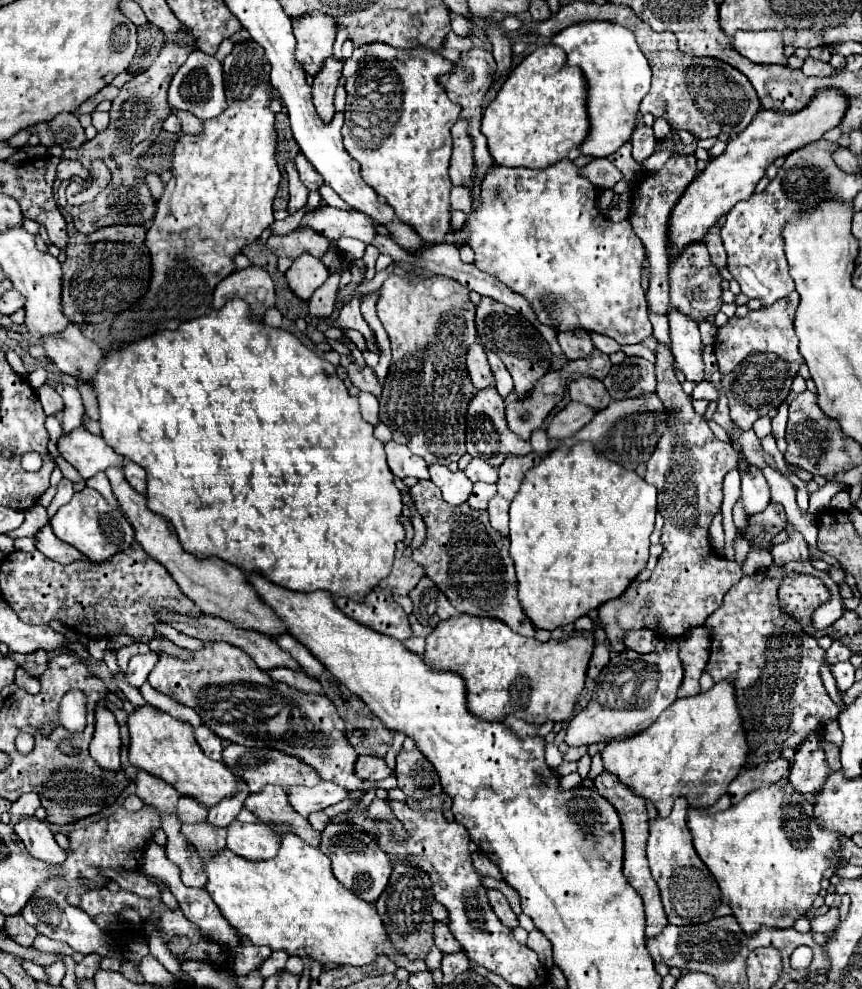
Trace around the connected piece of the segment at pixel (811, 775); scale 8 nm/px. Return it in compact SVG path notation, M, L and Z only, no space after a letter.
M819 733L805 741L795 755L795 765L791 769L791 785L797 793L801 793L811 805L815 805L815 795L823 789L831 769L825 761L823 739Z

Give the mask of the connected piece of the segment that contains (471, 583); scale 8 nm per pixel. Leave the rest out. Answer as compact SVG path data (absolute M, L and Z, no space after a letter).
M419 481L413 485L411 497L427 525L427 539L423 547L413 551L411 559L423 567L425 575L431 577L439 589L443 589L449 603L475 617L499 619L519 635L535 637L535 627L521 611L517 599L517 577L509 555L509 539L491 529L487 513L471 509L467 503L451 507L443 501L433 481Z

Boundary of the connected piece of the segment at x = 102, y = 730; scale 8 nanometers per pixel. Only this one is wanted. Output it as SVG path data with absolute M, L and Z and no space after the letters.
M99 703L95 705L95 735L89 745L89 751L91 757L105 769L119 769L119 753L121 753L119 725L113 713Z

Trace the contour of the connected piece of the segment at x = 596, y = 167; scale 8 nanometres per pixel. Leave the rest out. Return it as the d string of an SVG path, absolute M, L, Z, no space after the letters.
M593 159L591 163L587 163L585 167L579 169L579 175L587 177L593 185L597 185L601 189L611 189L617 181L623 179L621 171L607 159Z

